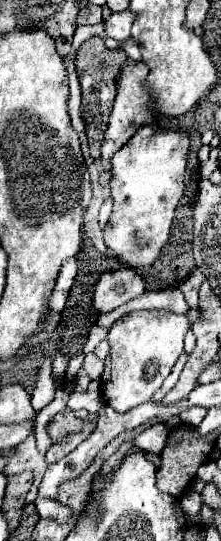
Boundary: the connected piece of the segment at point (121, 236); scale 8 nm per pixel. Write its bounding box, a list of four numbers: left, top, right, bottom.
[104,127,190,273]

